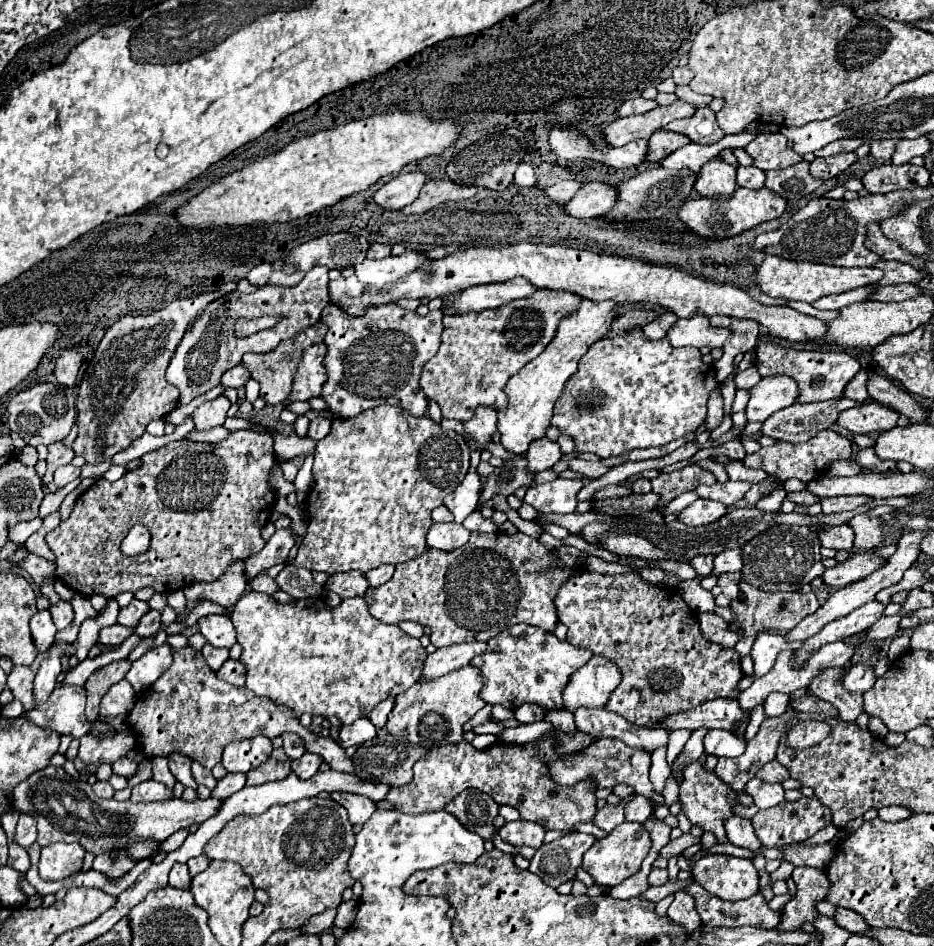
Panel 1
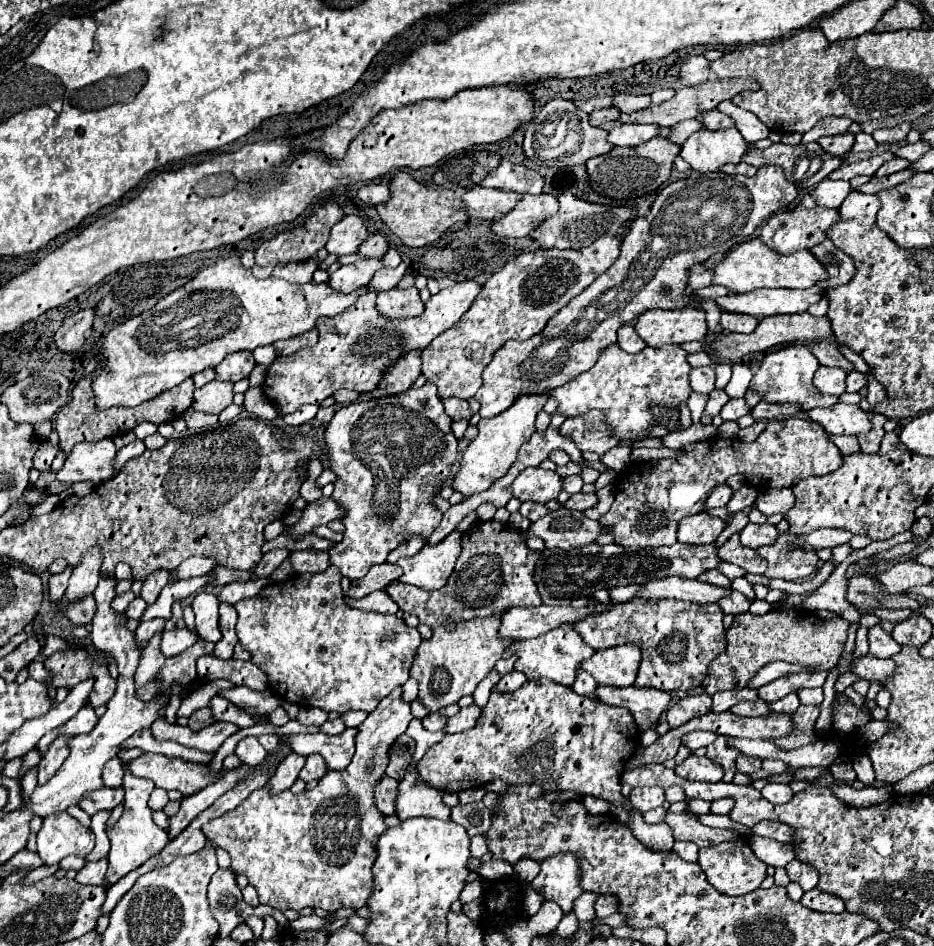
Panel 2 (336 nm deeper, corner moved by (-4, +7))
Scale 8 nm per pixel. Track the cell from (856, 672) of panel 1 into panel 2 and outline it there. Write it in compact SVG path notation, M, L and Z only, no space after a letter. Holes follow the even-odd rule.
M880 625L872 627L868 631L868 641L870 641L870 653L874 657L880 657L880 659L886 659L886 657L892 657L896 653L900 653L900 645L892 639L892 635L884 633Z

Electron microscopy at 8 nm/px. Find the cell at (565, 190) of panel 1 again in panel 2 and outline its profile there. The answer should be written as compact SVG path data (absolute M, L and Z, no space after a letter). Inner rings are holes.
M472 185L464 195L462 203L466 207L466 213L470 219L496 219L508 213L516 203L520 195L512 191L500 191L500 189L484 189L480 185Z

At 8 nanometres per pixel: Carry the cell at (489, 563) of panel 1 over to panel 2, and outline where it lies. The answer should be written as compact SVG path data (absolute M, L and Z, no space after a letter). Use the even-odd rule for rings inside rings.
M478 521L470 531L462 535L462 553L448 583L438 591L424 591L412 585L394 581L386 587L388 595L398 603L404 613L414 613L420 623L428 627L438 627L450 617L452 621L470 621L474 617L490 617L506 607L526 607L542 605L536 583L534 565L540 559L538 551L526 547L524 535L512 531L508 525L496 521Z

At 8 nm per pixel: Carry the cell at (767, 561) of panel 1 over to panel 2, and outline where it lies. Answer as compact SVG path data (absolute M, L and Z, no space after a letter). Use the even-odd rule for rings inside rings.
M782 533L776 543L768 547L760 547L758 553L768 561L766 577L778 577L784 581L798 581L812 577L816 573L816 551L804 551L804 549L792 549L788 551L790 539L796 537L792 533Z

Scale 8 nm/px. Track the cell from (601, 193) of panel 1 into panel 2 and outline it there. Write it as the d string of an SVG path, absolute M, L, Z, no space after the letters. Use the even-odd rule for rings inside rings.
M524 195L510 213L492 223L492 231L500 239L528 237L532 229L536 229L544 219L552 217L556 211L558 201L554 195Z

